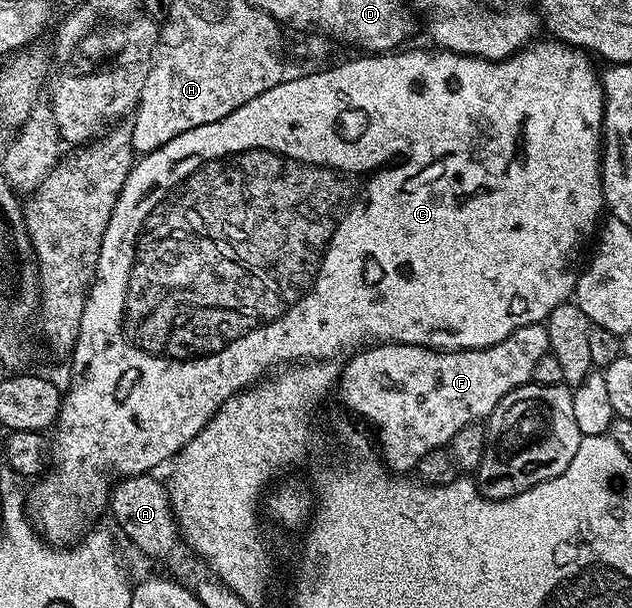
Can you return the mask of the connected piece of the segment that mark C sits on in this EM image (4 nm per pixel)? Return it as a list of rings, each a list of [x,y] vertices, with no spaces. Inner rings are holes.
[[[536,41],[527,47],[523,47],[522,50],[517,51],[515,55],[508,59],[497,60],[475,59],[473,55],[459,55],[453,51],[439,49],[431,49],[432,51],[404,51],[408,49],[400,49],[395,53],[368,53],[360,57],[364,59],[346,60],[341,67],[328,67],[325,71],[316,71],[313,75],[300,75],[297,79],[285,78],[283,83],[274,85],[274,89],[266,89],[266,93],[254,97],[254,101],[246,101],[246,105],[242,105],[234,113],[222,117],[222,121],[214,121],[210,125],[198,125],[198,129],[186,129],[186,133],[178,133],[178,137],[174,137],[174,141],[166,141],[166,145],[141,154],[133,162],[132,172],[126,177],[126,185],[122,185],[120,196],[114,205],[110,221],[106,225],[106,233],[102,237],[102,249],[98,257],[100,282],[88,288],[88,300],[82,313],[80,332],[76,338],[76,346],[70,352],[72,380],[68,383],[68,389],[66,387],[63,392],[60,415],[57,416],[54,430],[50,435],[51,466],[47,468],[43,478],[36,481],[41,481],[41,483],[34,484],[32,492],[27,492],[26,495],[26,510],[33,524],[47,542],[53,545],[68,545],[77,540],[85,530],[84,522],[88,519],[88,507],[92,511],[100,511],[103,507],[105,510],[109,506],[110,484],[113,482],[112,475],[116,475],[115,477],[147,475],[153,469],[156,469],[152,467],[160,467],[164,462],[167,464],[169,461],[175,460],[178,452],[207,425],[210,417],[214,417],[217,409],[230,397],[234,397],[237,391],[246,391],[249,387],[261,382],[267,376],[264,374],[267,373],[268,367],[276,367],[279,363],[296,365],[301,361],[332,361],[337,358],[336,354],[339,351],[344,351],[347,347],[352,347],[351,349],[359,348],[365,341],[405,343],[406,345],[418,345],[419,347],[433,347],[435,351],[482,349],[510,337],[510,333],[514,333],[519,327],[525,327],[531,323],[544,323],[548,315],[554,313],[554,309],[558,309],[558,305],[567,303],[573,298],[578,271],[577,268],[572,268],[572,258],[575,257],[576,250],[580,247],[580,238],[583,235],[590,234],[592,230],[592,234],[597,230],[598,224],[601,222],[600,210],[603,212],[606,207],[604,186],[600,180],[602,130],[604,127],[604,85],[598,71],[596,75],[596,67],[591,63],[593,60],[585,52],[569,47],[567,43],[557,41],[540,42]],[[236,147],[268,147],[268,151],[272,151],[272,163],[276,163],[276,167],[268,167],[268,155],[264,155],[264,159],[260,159],[260,151],[256,151],[256,231],[260,231],[260,215],[264,215],[264,231],[332,231],[332,255],[328,255],[328,263],[324,263],[324,275],[320,275],[320,283],[316,283],[316,291],[312,291],[312,295],[308,295],[308,299],[304,299],[304,303],[300,303],[300,307],[296,307],[296,311],[292,311],[292,315],[288,315],[288,319],[280,319],[280,323],[272,323],[272,327],[264,327],[264,331],[256,331],[256,335],[248,335],[248,339],[240,339],[240,343],[232,343],[232,347],[228,347],[228,351],[224,351],[224,355],[216,355],[216,359],[204,359],[204,363],[160,363],[160,359],[148,359],[148,355],[140,355],[140,351],[132,351],[132,347],[120,347],[120,303],[124,303],[124,279],[128,279],[128,263],[132,263],[132,235],[136,235],[136,227],[140,227],[140,219],[144,219],[144,215],[148,215],[148,207],[152,207],[152,203],[156,203],[156,199],[160,199],[160,195],[164,195],[164,191],[168,191],[168,183],[172,183],[172,179],[180,179],[180,175],[184,175],[184,171],[192,171],[192,167],[196,167],[196,163],[200,163],[200,159],[212,159],[212,155],[220,155],[220,151],[236,151]]]

